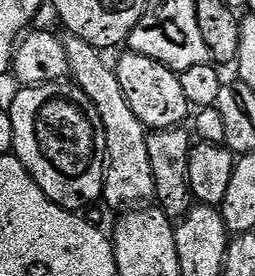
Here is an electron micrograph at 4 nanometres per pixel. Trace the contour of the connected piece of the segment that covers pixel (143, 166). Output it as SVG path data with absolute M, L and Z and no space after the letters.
M68 35L65 43L70 79L82 88L93 106L97 106L97 114L101 114L101 126L105 130L107 158L103 169L102 199L107 200L109 207L118 210L127 210L150 201L155 195L155 183L153 166L149 166L148 129L143 127L137 114L133 114L125 98L125 90L121 90L121 82L117 82L114 67L103 61L104 53L73 35Z

